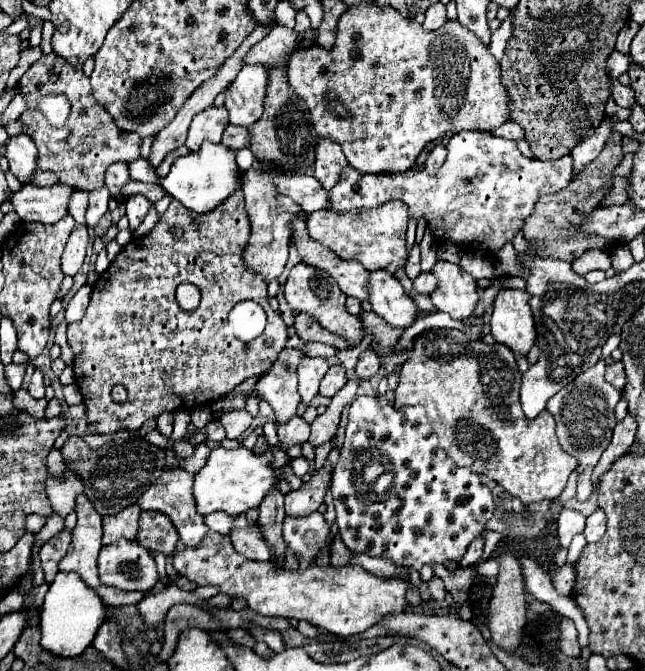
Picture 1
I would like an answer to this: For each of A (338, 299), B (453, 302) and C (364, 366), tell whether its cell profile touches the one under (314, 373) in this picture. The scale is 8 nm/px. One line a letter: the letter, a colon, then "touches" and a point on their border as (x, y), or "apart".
A: apart
B: apart
C: apart

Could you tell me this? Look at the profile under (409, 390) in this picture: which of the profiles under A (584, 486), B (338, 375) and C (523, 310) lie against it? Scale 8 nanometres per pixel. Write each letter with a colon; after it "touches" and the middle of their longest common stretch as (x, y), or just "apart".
A: touches (558, 440)
B: apart
C: touches (507, 346)

